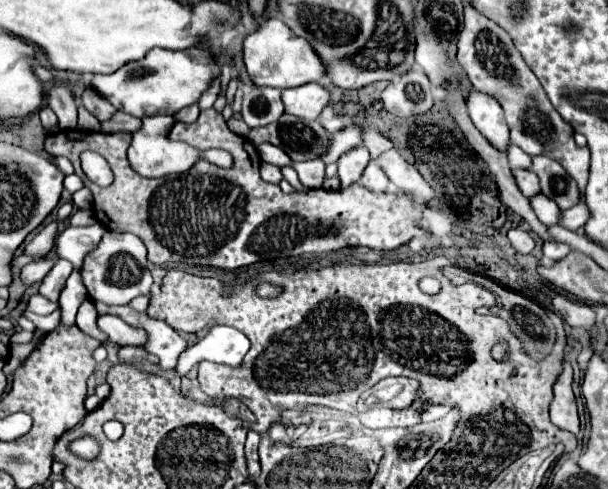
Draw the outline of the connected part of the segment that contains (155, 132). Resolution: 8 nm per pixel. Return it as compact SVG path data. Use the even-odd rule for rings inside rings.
M151 116L143 120L141 130L133 132L133 140L131 140L131 148L129 148L129 162L131 168L145 178L160 178L170 174L184 174L189 170L189 166L193 166L197 162L199 156L207 158L209 162L229 168L231 164L231 154L223 152L223 150L207 150L207 152L199 152L195 148L191 148L185 142L173 142L167 138L171 126L175 124L173 116Z

